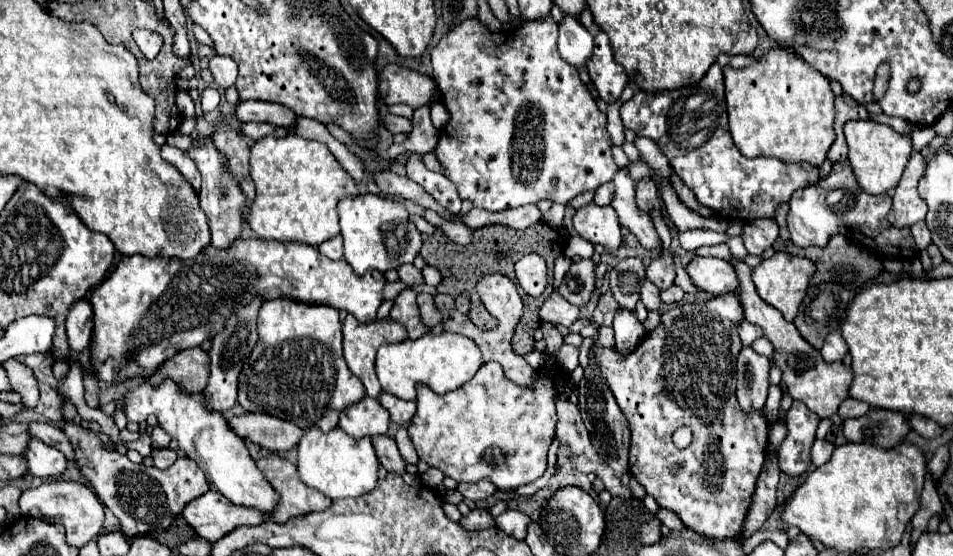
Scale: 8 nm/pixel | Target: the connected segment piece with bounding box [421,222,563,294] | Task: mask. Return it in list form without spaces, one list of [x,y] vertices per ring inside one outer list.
[[[539,222],[527,230],[511,230],[499,224],[485,226],[473,232],[473,240],[467,246],[455,244],[441,228],[435,226],[433,234],[423,234],[423,246],[421,246],[421,256],[425,258],[425,262],[435,266],[441,272],[443,280],[439,282],[437,292],[445,292],[445,294],[451,294],[451,290],[457,290],[455,294],[459,292],[473,294],[475,282],[489,272],[505,272],[515,282],[513,266],[525,254],[539,254],[545,258],[547,268],[553,268],[553,260],[561,252],[563,252],[563,236],[557,230],[549,228],[545,222]]]

